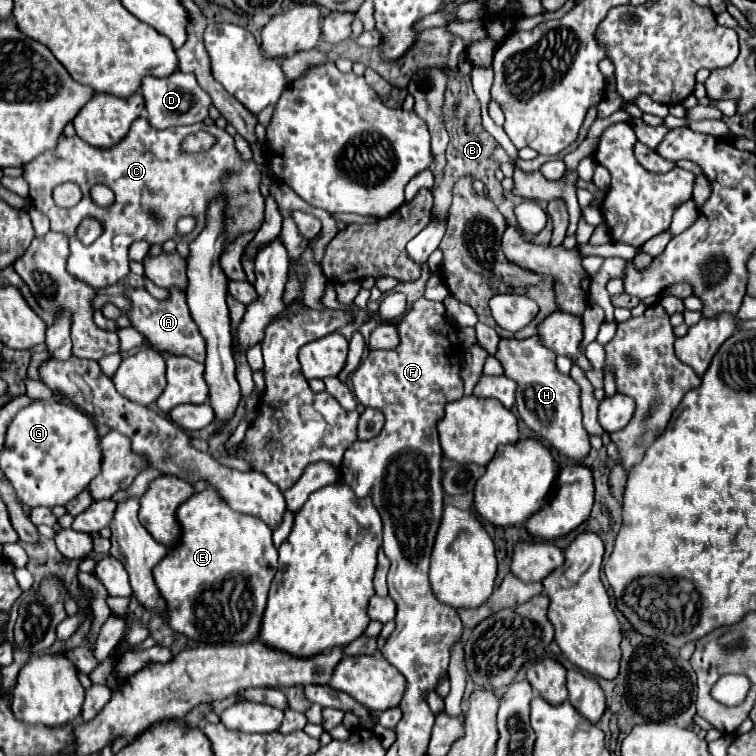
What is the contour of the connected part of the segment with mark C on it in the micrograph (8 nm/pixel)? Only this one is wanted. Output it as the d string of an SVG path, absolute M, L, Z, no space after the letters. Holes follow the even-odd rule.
M139 117L133 121L129 133L119 141L115 143L113 147L107 147L107 149L99 149L99 147L93 147L89 143L85 143L81 137L65 137L61 135L55 149L49 149L45 153L41 153L39 157L35 157L33 161L25 163L23 165L23 179L29 183L29 197L33 199L35 203L35 209L41 211L43 215L49 217L51 221L51 231L57 231L57 233L63 233L67 239L69 239L69 257L67 257L67 271L69 275L73 275L75 279L79 279L81 283L93 287L93 289L101 289L101 287L107 287L107 285L113 285L117 281L121 281L123 277L127 277L127 249L133 241L141 241L145 239L147 243L165 243L167 239L175 239L177 243L179 241L185 241L185 243L191 243L191 239L203 231L203 223L205 223L205 209L207 209L207 199L211 199L211 195L215 195L215 187L227 187L227 191L231 191L231 203L235 203L235 219L231 219L231 227L227 227L227 231L231 231L229 239L227 239L227 245L241 233L241 231L251 231L251 229L257 229L261 223L263 223L263 207L265 207L265 199L263 195L259 193L259 181L261 181L261 167L255 163L255 161L241 161L239 159L239 153L235 151L235 145L233 145L233 137L225 131L225 129L219 129L215 125L205 125L205 123L195 123L195 125L187 125L187 127L169 127L169 129L153 129L145 117ZM195 131L207 131L211 133L217 141L213 143L211 149L207 151L201 151L201 153L187 153L181 149L181 143L187 135L195 133ZM59 183L77 183L81 193L83 193L83 199L71 207L71 209L61 209L55 205L53 201L53 189L59 185ZM93 185L107 185L113 193L115 193L115 203L111 207L99 207L93 203L89 191ZM151 187L153 187L153 209L159 211L159 215L163 215L163 227L159 227L159 223L155 223L155 219L151 219L151 205L149 205L149 199L151 199ZM85 217L93 217L101 223L103 227L103 233L105 237L99 237L93 245L83 245L79 239L77 239L77 229L75 225L79 225ZM181 217L193 217L197 221L195 229L187 235L179 235L177 233L177 221Z

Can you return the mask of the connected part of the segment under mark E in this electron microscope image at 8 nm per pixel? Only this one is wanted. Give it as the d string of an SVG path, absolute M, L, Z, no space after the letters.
M211 489L195 493L181 503L177 509L177 521L181 527L179 543L169 549L153 569L155 585L167 607L167 625L205 645L251 643L251 639L255 639L255 631L259 631L259 615L263 615L269 583L277 567L277 549L273 545L271 529L256 517L227 507L227 503L223 503L223 499L219 499Z

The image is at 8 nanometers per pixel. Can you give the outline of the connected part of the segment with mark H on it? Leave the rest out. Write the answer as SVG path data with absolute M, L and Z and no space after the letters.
M533 335L523 341L501 339L495 357L501 361L505 369L505 377L517 383L515 405L525 425L533 429L541 439L549 441L549 445L557 449L561 455L581 461L589 453L591 445L589 445L589 435L581 421L579 385L575 385L569 375L557 371L555 353L539 341L539 335Z

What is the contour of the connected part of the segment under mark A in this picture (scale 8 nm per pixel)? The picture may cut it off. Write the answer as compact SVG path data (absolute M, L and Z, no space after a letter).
M143 287L139 289L129 289L127 299L131 301L131 307L127 311L127 317L131 321L131 327L137 329L141 335L145 335L155 349L167 351L167 353L177 353L177 355L187 355L199 363L205 361L205 339L201 337L199 329L195 327L195 321L191 319L191 313L185 303L185 293L179 289L169 289L171 295L165 301L159 301L151 297Z

